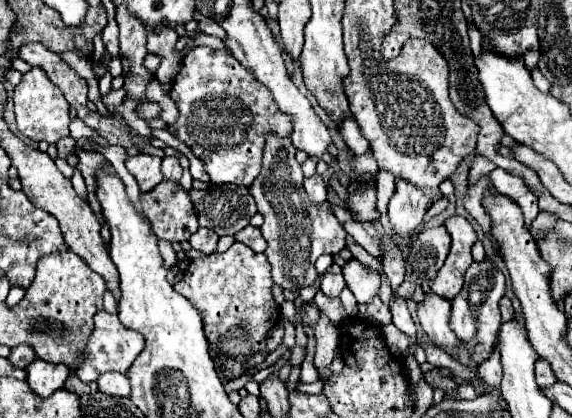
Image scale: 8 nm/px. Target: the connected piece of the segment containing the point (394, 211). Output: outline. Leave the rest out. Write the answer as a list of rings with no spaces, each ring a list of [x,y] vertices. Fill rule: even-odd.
[[[396,179],[396,193],[388,203],[388,217],[394,231],[394,241],[404,243],[422,223],[426,211],[432,207],[432,197],[404,179]]]

